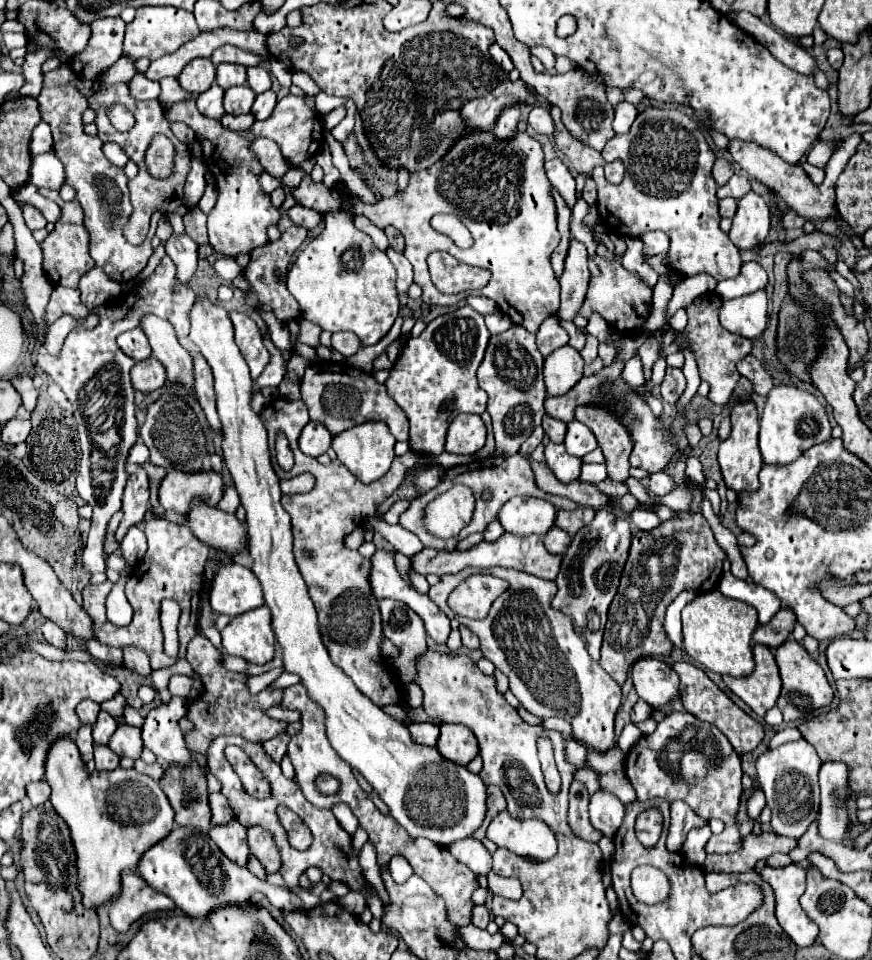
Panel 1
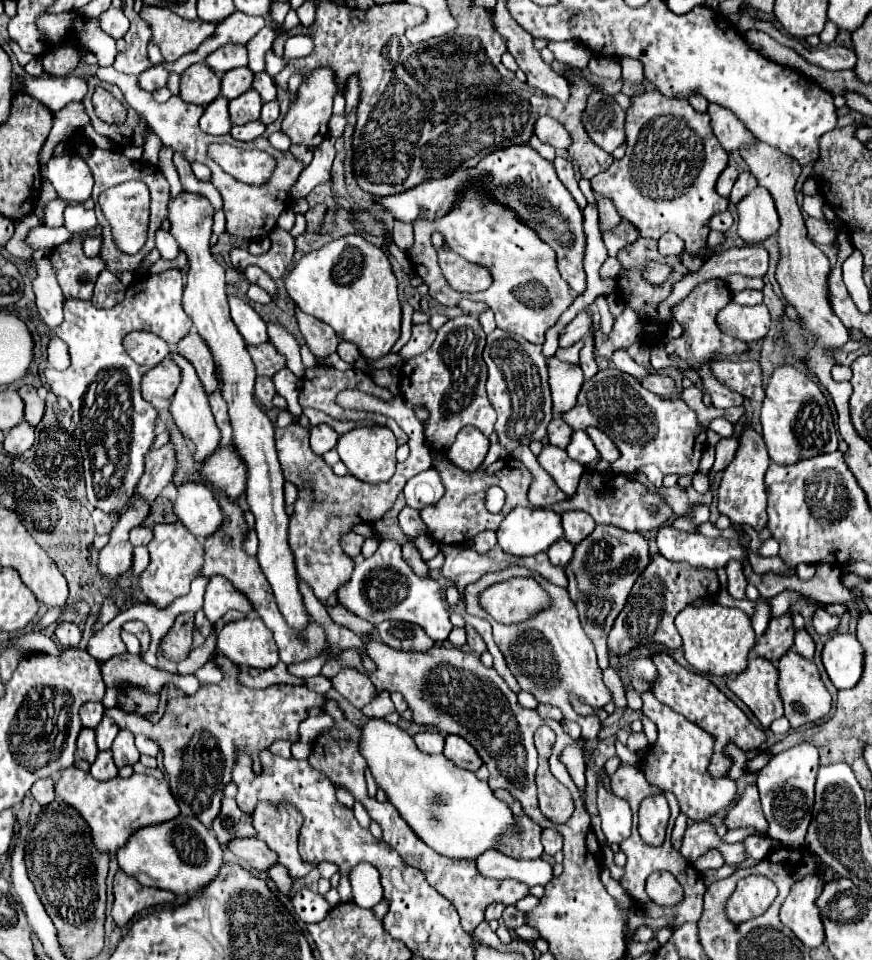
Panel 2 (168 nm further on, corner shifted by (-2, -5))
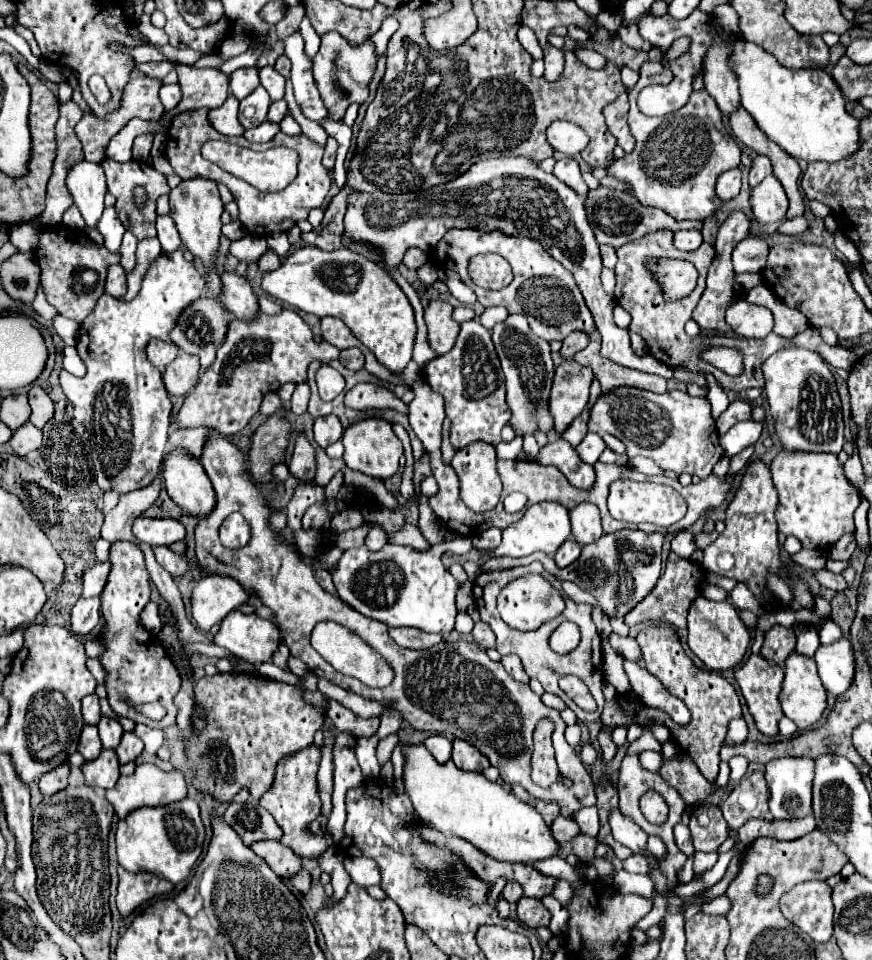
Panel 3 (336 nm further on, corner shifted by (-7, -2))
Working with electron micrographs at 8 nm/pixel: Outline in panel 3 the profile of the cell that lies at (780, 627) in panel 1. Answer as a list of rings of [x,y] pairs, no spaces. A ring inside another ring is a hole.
[[[776,625],[764,635],[762,657],[778,667],[784,667],[784,661],[794,651],[794,647],[796,647],[794,629],[786,629],[786,627]]]

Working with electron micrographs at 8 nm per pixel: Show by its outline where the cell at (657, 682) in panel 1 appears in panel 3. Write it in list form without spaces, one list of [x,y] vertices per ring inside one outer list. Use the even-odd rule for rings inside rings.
[[[612,633],[608,637],[608,643],[624,659],[630,659],[630,661],[638,661],[640,659],[640,647],[638,647],[638,643],[636,643],[634,637],[630,637],[630,635],[628,637],[620,637],[620,635]]]

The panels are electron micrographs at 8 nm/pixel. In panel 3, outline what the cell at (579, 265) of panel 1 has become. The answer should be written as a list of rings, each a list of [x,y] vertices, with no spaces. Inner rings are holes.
[[[574,331],[572,335],[568,335],[568,337],[562,341],[562,349],[560,349],[562,357],[564,357],[564,359],[572,359],[574,353],[582,351],[582,349],[588,345],[588,341],[590,341],[590,337],[588,337],[586,333]]]

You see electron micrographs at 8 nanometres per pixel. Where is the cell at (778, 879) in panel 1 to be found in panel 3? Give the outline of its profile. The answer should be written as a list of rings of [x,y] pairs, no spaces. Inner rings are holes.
[[[808,881],[792,887],[780,897],[782,915],[808,933],[816,943],[832,937],[832,887],[826,881]]]

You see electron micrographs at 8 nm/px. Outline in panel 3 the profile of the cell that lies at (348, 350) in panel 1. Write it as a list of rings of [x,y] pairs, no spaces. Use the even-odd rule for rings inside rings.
[[[352,347],[352,349],[342,349],[338,361],[340,361],[346,369],[352,369],[352,371],[360,371],[360,369],[364,367],[364,355],[362,355],[362,351],[356,349],[356,347]]]

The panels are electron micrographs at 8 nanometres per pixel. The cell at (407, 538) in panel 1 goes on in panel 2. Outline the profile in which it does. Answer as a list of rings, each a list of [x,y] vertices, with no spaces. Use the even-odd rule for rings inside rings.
[[[421,534],[421,536],[413,538],[413,544],[415,544],[415,548],[419,550],[419,554],[425,562],[429,562],[439,552],[439,544],[433,538],[429,538],[427,534]]]

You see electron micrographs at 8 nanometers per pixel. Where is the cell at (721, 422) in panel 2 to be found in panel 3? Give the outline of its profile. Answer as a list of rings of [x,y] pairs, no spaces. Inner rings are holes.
[[[758,421],[736,423],[726,435],[720,437],[720,445],[724,449],[724,455],[726,457],[734,457],[740,451],[744,451],[746,447],[754,445],[760,439],[762,429],[764,429],[764,425],[758,423]]]

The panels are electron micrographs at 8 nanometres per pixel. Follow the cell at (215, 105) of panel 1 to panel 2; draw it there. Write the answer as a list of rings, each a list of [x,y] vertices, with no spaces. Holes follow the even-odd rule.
[[[219,96],[211,104],[205,106],[205,112],[203,112],[199,124],[207,134],[227,134],[229,132],[231,120],[229,120],[227,104],[229,104],[229,100],[225,96]]]

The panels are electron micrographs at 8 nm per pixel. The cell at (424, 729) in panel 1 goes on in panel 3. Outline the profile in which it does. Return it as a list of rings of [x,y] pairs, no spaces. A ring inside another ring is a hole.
[[[432,735],[424,741],[426,749],[432,753],[432,757],[438,761],[438,763],[446,763],[450,761],[452,757],[452,741],[444,735]]]

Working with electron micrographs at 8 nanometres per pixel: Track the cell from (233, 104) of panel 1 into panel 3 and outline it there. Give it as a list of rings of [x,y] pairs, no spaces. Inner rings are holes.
[[[260,85],[254,93],[250,93],[246,99],[240,101],[240,113],[238,113],[240,123],[242,123],[246,129],[252,129],[252,127],[264,123],[270,103],[272,103],[272,101],[270,101],[266,89]]]

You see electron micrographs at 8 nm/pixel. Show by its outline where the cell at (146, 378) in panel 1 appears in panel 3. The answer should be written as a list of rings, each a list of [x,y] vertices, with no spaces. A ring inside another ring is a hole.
[[[180,353],[166,369],[164,369],[164,385],[170,395],[186,395],[198,381],[200,373],[200,361],[196,355]]]

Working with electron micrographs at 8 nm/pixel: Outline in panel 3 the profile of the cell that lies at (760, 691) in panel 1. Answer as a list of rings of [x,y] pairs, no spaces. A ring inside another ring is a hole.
[[[750,655],[748,661],[742,663],[742,667],[738,667],[734,671],[736,681],[740,685],[740,691],[746,699],[748,711],[754,717],[754,723],[758,727],[758,731],[762,735],[768,737],[776,737],[778,735],[778,721],[782,717],[782,709],[780,709],[780,687],[782,687],[782,679],[784,679],[784,671],[778,665],[770,665],[766,659],[762,659],[762,655]]]

